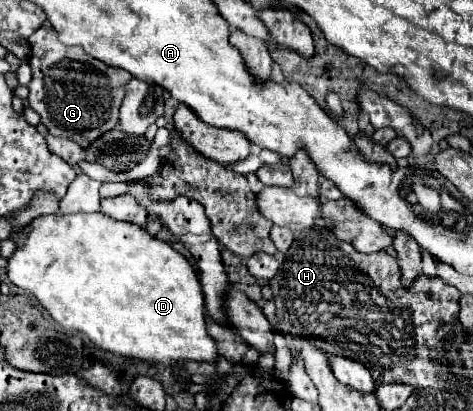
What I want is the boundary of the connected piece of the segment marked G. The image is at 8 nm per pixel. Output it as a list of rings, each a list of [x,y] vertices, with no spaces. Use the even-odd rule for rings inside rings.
[[[41,26],[29,40],[31,56],[33,56],[33,78],[29,82],[29,106],[41,116],[41,124],[47,126],[49,134],[69,138],[77,142],[81,148],[89,148],[99,136],[113,130],[119,120],[119,106],[125,96],[125,84],[129,82],[131,74],[125,74],[125,70],[109,68],[103,62],[97,62],[97,58],[85,54],[85,50],[77,46],[65,46],[57,40],[57,34],[53,28]]]

